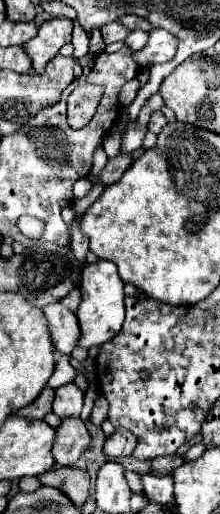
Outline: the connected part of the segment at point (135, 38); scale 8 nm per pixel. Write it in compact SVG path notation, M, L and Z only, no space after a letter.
M135 29L131 31L131 35L125 39L125 45L131 49L131 51L141 51L145 45L147 45L147 33L141 31L141 29Z

